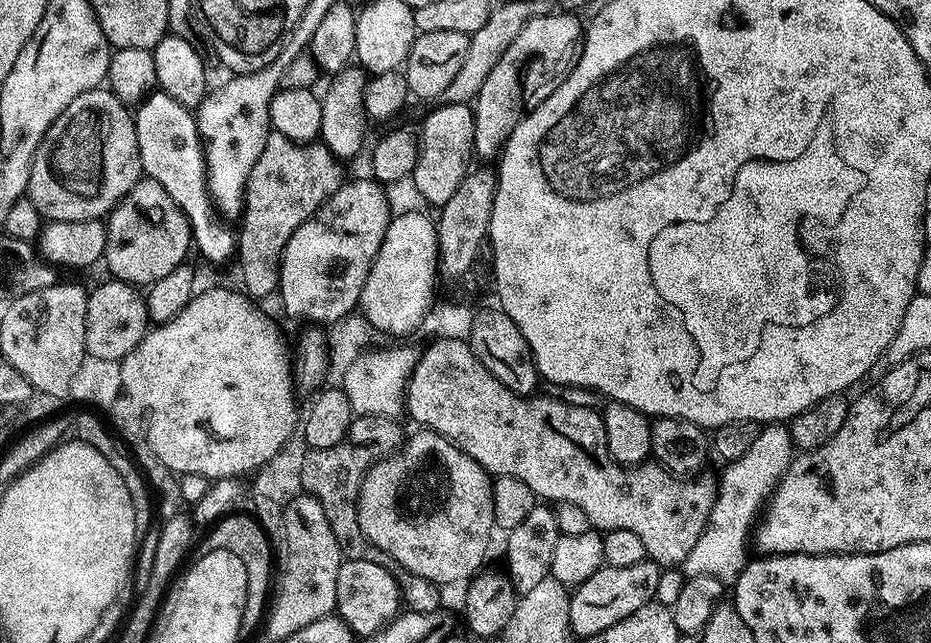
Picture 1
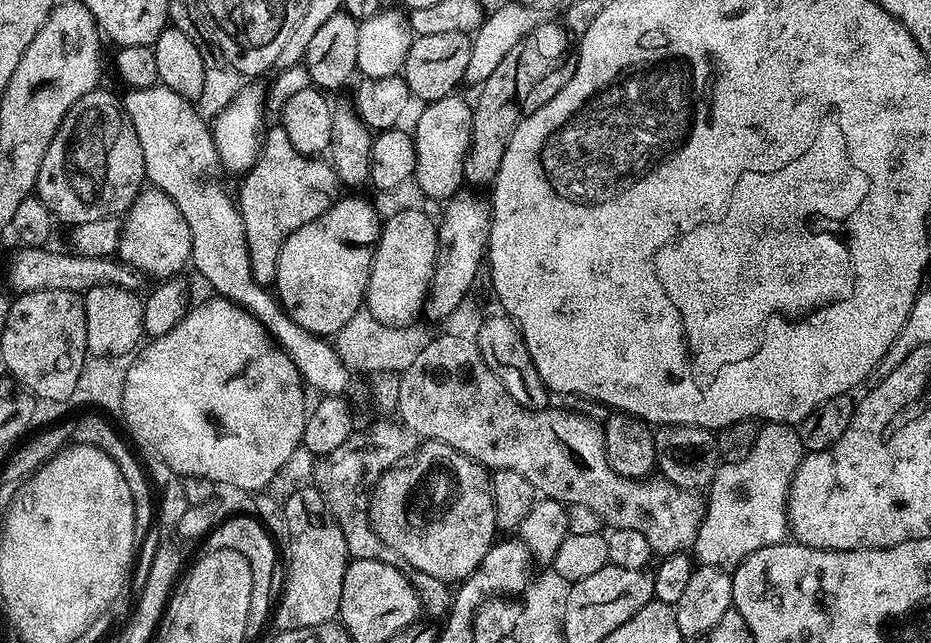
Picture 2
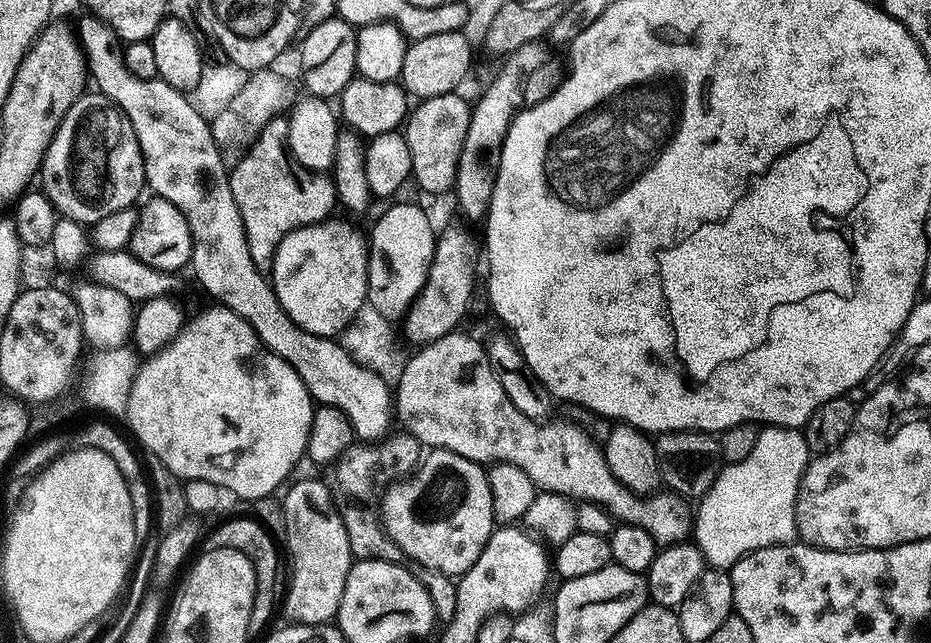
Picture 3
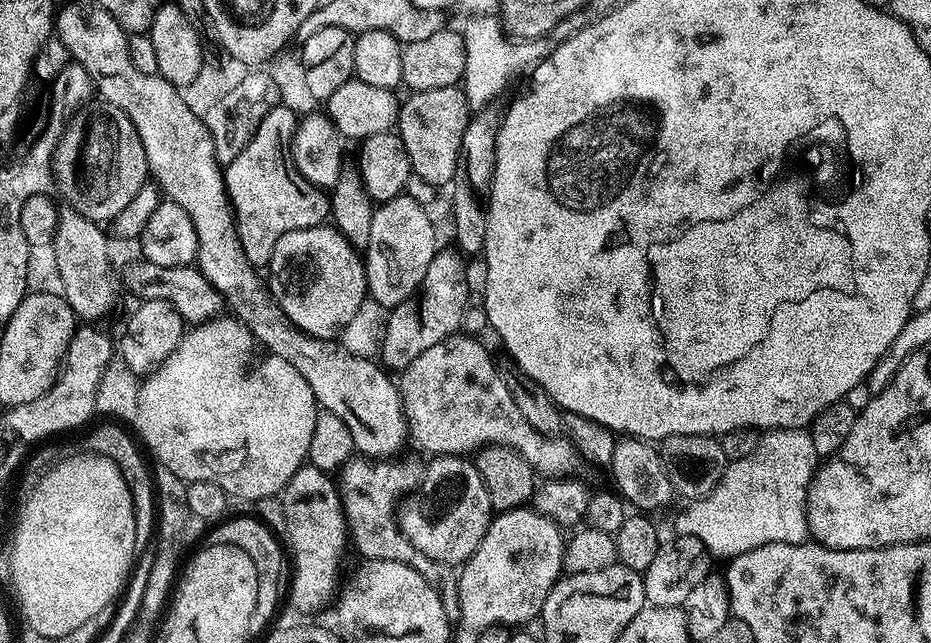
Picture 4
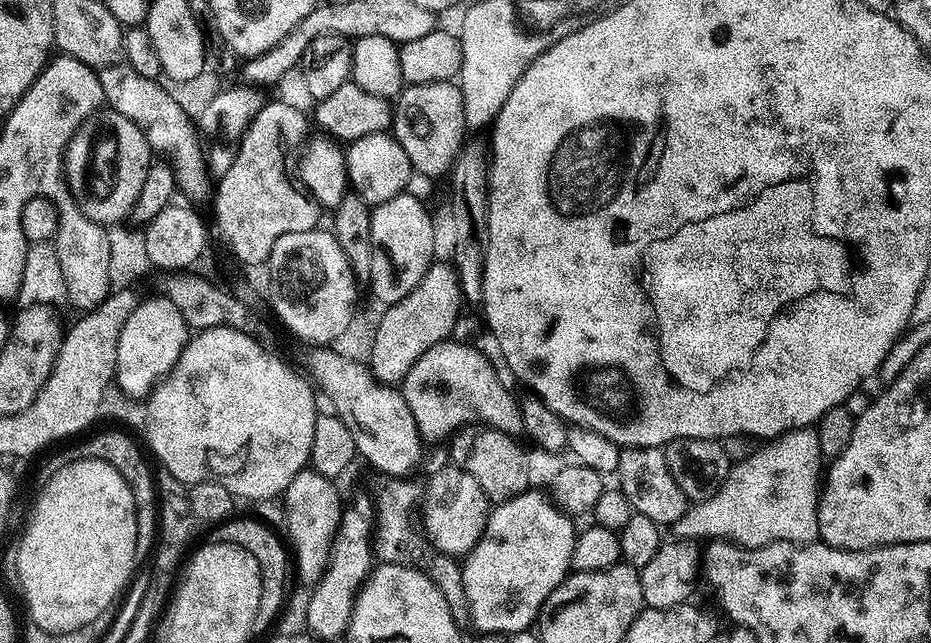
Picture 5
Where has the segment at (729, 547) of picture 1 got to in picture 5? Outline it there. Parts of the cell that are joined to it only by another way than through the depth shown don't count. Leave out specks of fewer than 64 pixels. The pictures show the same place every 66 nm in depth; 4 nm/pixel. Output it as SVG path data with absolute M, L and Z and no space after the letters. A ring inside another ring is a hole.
M811 427L795 428L761 443L750 458L735 461L729 467L722 486L710 498L695 501L686 514L675 524L674 532L680 538L695 538L704 542L727 542L741 548L761 548L779 540L791 544L806 544L820 535L816 521L816 501L822 484L822 457L818 438Z

